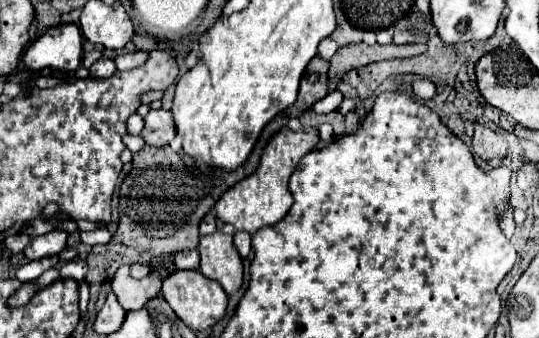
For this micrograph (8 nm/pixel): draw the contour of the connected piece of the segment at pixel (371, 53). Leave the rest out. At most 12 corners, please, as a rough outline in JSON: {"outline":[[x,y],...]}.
{"outline":[[348,45],[330,59],[328,85],[384,59],[406,59],[426,51],[412,45]]}

